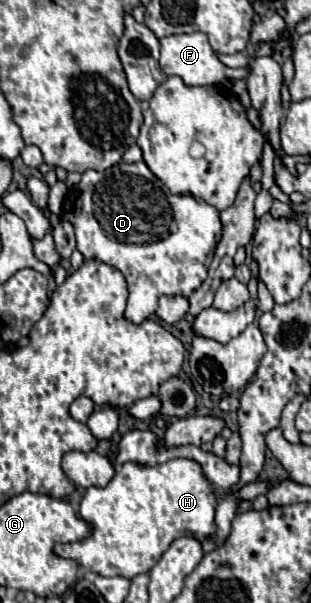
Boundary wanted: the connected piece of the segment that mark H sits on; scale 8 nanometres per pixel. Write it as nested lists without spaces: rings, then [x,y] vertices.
[[[171,459],[155,467],[125,463],[107,487],[89,487],[81,499],[79,517],[91,525],[91,535],[75,543],[59,543],[53,551],[59,557],[73,559],[79,567],[85,567],[91,573],[107,577],[121,575],[131,579],[139,573],[149,573],[175,539],[191,535],[199,541],[205,541],[205,537],[215,533],[215,505],[217,499],[209,481],[203,477],[201,467],[191,459]]]

